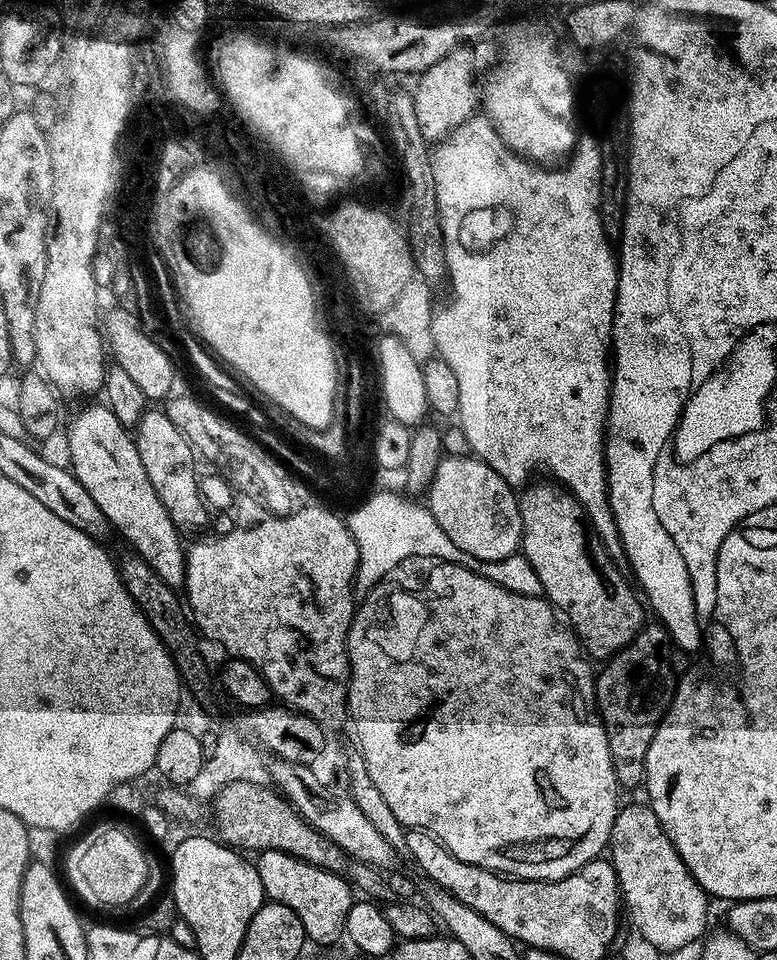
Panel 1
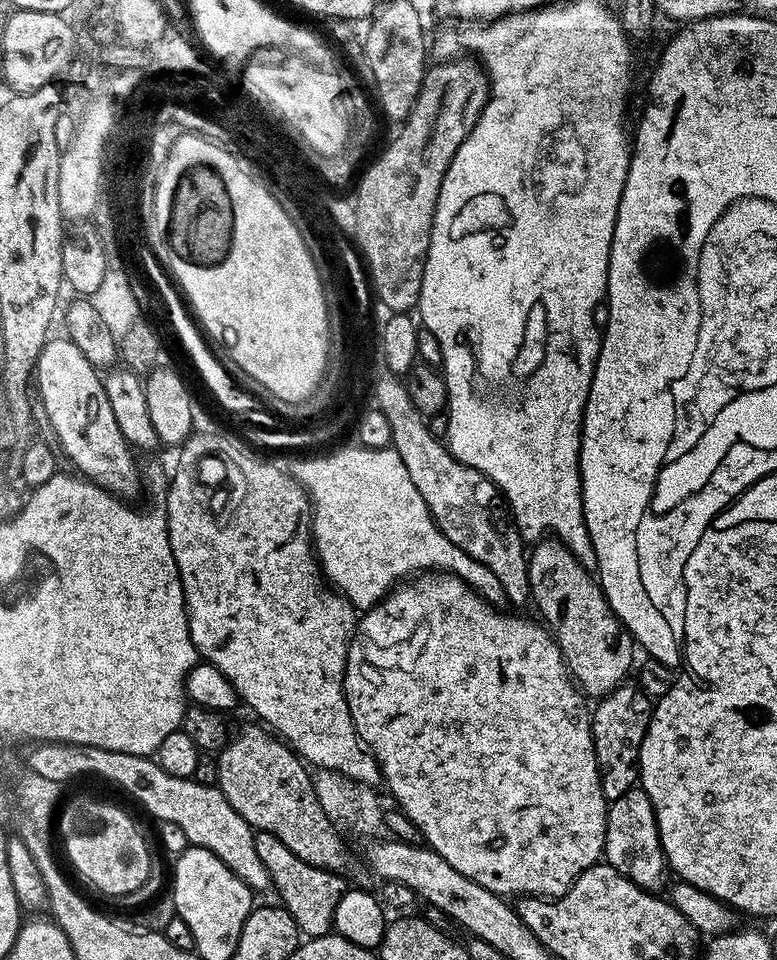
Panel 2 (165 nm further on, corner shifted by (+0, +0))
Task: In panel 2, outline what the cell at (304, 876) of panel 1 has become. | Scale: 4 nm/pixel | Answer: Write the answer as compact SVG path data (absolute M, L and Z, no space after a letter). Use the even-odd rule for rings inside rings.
M256 832L256 848L263 866L269 871L271 887L280 895L279 903L294 918L305 937L326 936L334 928L334 910L338 910L338 902L344 897L346 881L344 877L322 870L318 866L310 866L310 862L302 862L298 854L286 850L274 834Z

